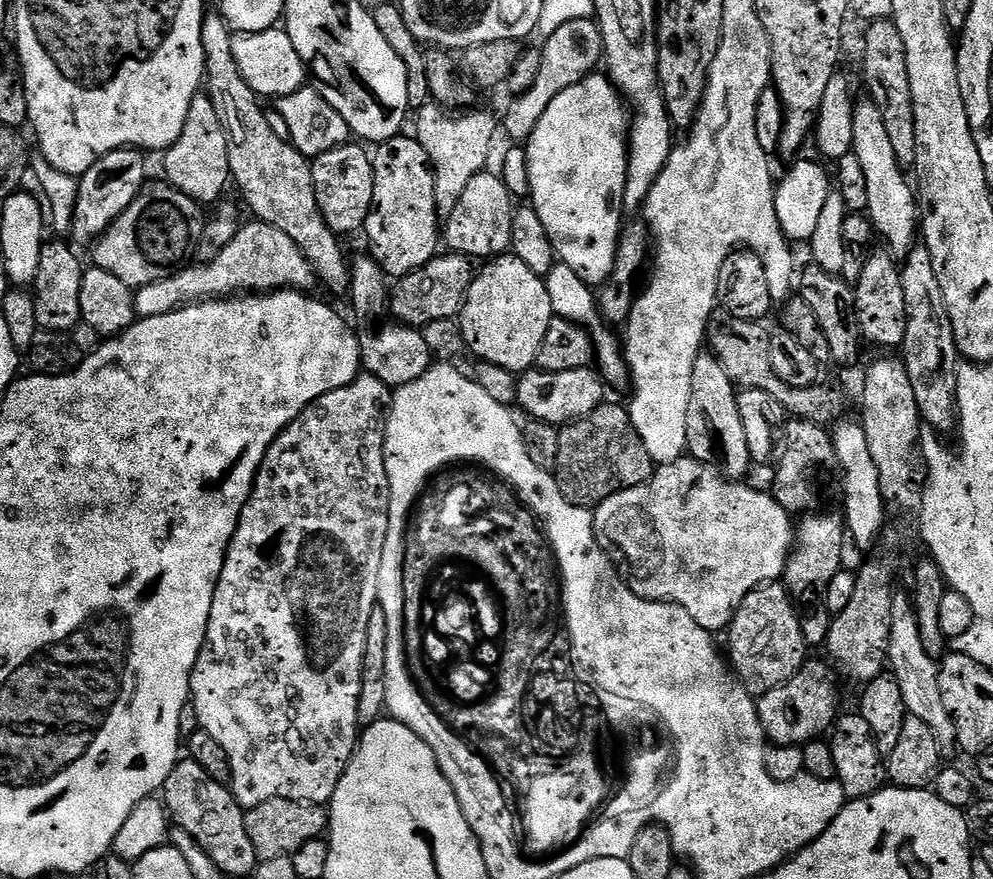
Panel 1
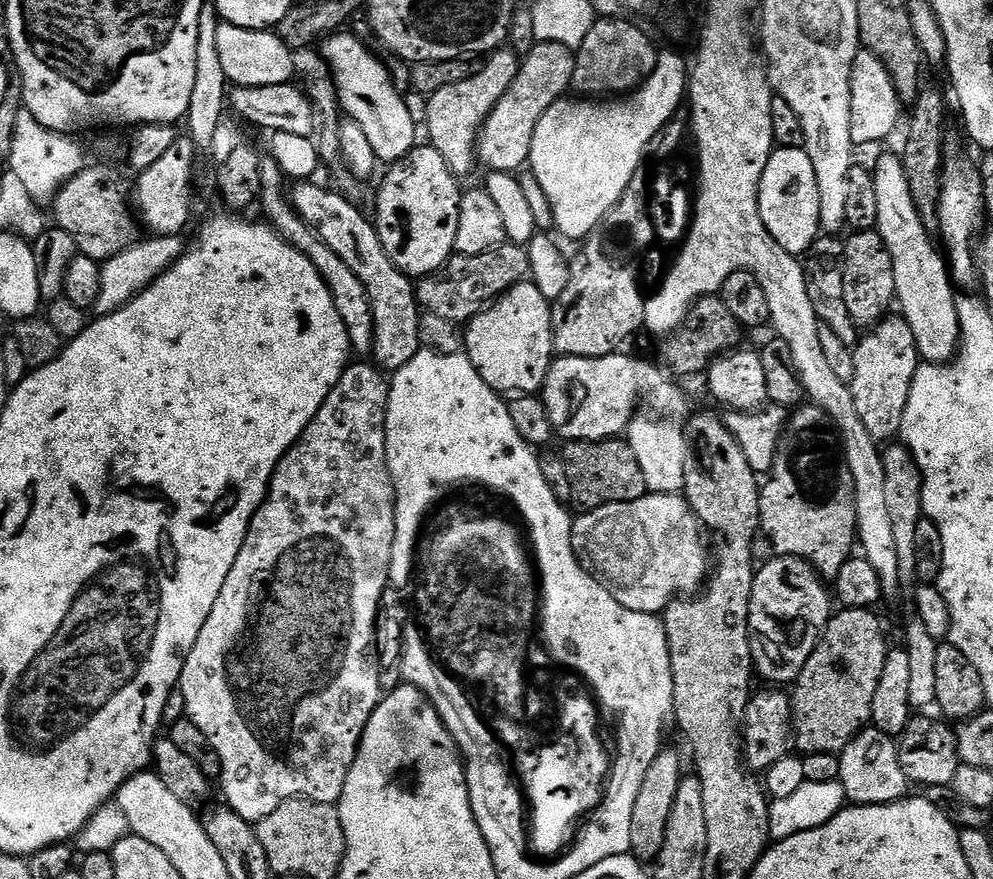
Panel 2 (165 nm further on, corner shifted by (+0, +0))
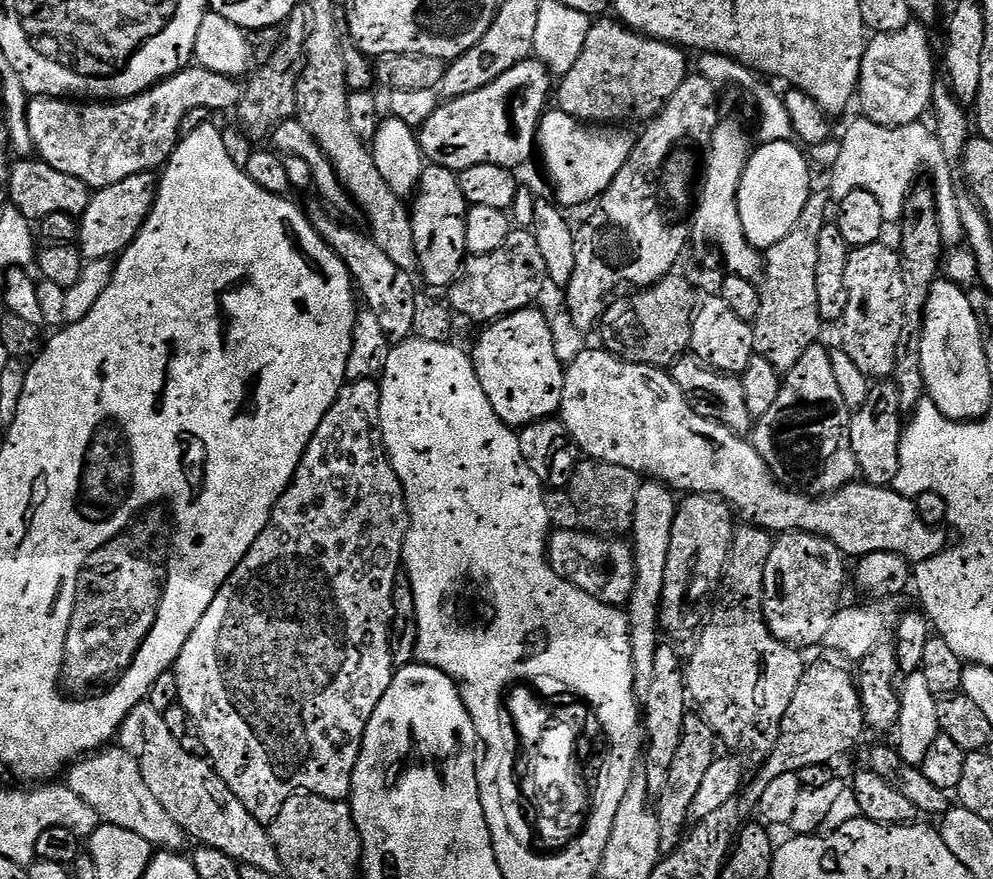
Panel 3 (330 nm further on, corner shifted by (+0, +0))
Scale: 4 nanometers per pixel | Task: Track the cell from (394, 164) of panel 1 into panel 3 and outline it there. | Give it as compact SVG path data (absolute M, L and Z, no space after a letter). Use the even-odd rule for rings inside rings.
M437 164L425 167L412 201L410 215L418 272L430 287L447 289L461 275L460 267L468 256L466 218L470 205L459 186L459 175Z

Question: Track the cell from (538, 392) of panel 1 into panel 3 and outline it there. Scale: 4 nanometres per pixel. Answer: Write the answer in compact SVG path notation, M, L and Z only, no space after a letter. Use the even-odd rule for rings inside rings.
M585 350L565 367L564 389L558 413L559 419L563 420L566 430L587 459L601 460L603 464L620 466L637 474L645 472L648 475L645 477L680 494L719 498L739 515L741 512L748 519L745 521L763 528L769 534L809 532L823 536L834 542L837 550L848 558L889 552L898 554L915 566L945 550L943 531L940 528L929 528L928 524L922 522L915 503L909 497L892 491L891 487L874 487L867 482L853 482L833 496L819 498L785 488L772 477L772 471L747 439L718 422L702 418L702 414L694 414L682 390L678 390L665 369L651 368L645 364L626 364L607 350L599 351Z

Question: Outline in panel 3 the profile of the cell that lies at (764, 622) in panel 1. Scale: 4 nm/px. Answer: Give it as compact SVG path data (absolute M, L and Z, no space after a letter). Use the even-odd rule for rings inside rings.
M785 532L775 537L764 575L764 620L768 623L768 629L774 634L774 638L778 638L783 644L791 644L797 650L803 649L803 644L819 645L823 641L826 630L830 630L830 622L842 607L840 595L844 592L844 563L845 557L834 546L834 542L824 539L823 536L815 536L809 532Z

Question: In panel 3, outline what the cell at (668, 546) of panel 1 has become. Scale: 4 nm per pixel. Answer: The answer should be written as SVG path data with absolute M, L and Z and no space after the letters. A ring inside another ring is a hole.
M556 530L548 537L546 555L557 575L604 604L624 606L632 597L632 587L636 581L636 557L632 554L631 543L623 539L608 539L583 530Z

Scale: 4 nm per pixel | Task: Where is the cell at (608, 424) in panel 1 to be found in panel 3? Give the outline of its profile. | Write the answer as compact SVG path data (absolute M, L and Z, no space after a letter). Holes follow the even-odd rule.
M584 458L574 470L566 491L578 510L583 531L605 538L620 538L632 531L634 502L638 498L640 485L635 472L613 464L603 464L601 460Z

